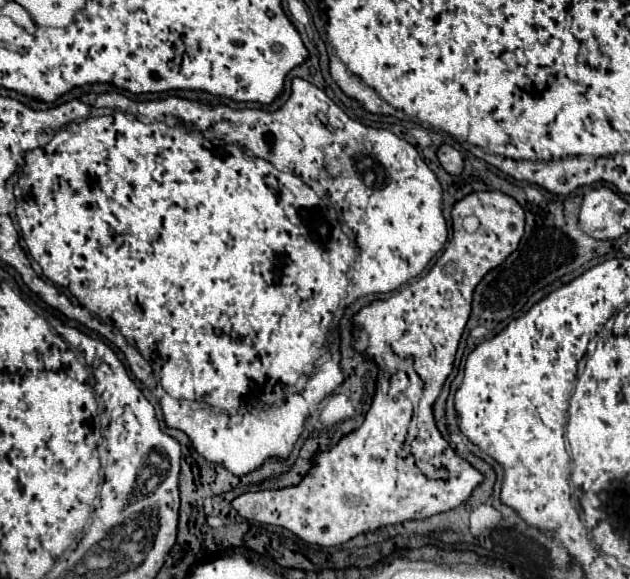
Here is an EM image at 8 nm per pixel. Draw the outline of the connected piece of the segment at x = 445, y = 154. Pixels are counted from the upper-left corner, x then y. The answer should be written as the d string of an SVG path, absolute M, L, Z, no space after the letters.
M443 143L439 149L437 149L437 159L439 163L443 165L443 169L451 175L459 175L463 171L463 157L459 155L457 149L453 149L451 145Z

